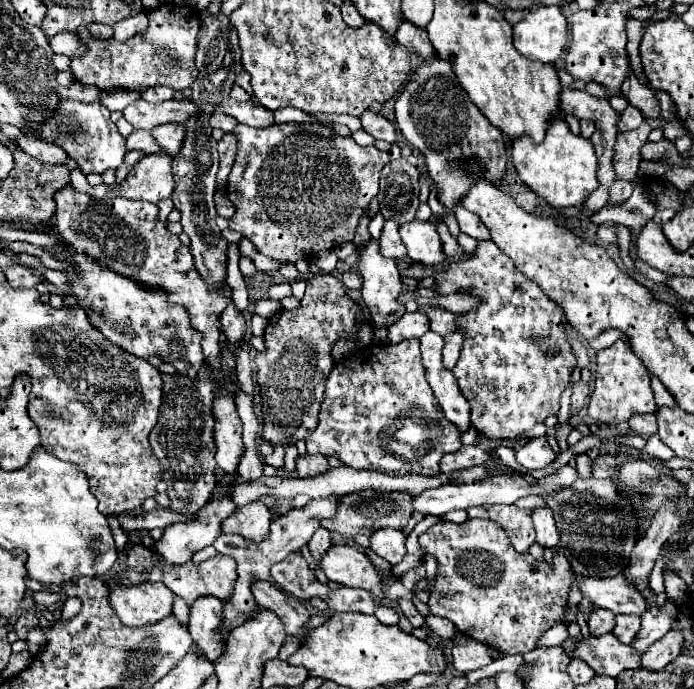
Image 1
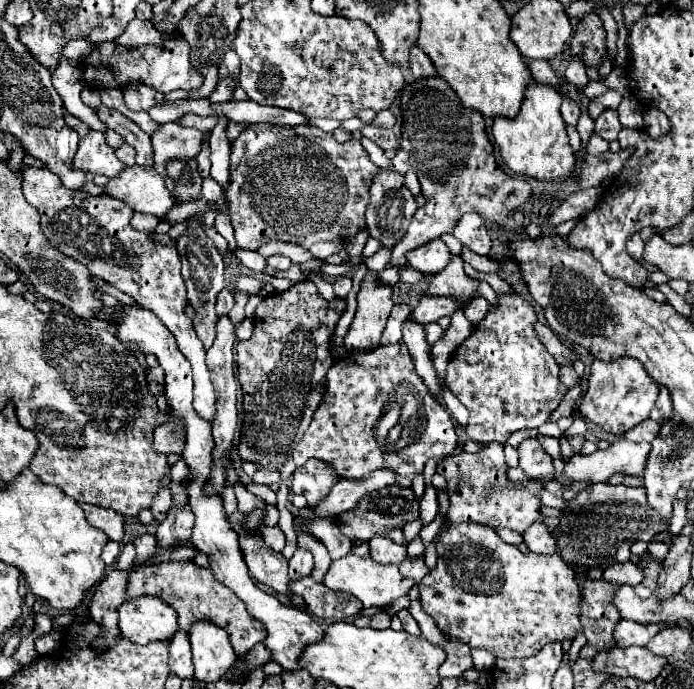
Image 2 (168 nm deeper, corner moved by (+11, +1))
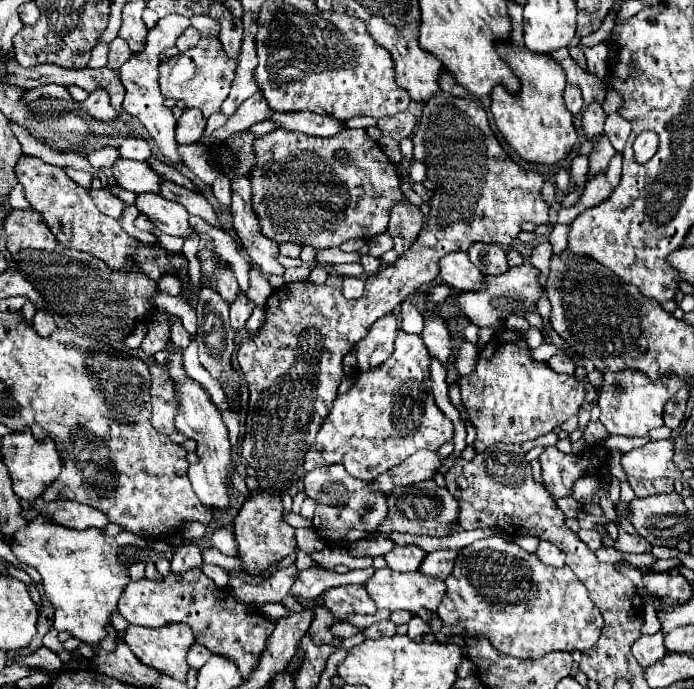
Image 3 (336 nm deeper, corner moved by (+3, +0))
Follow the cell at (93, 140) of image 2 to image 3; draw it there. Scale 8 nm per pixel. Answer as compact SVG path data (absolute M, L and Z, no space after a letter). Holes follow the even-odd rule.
M119 158L111 170L113 170L117 184L125 190L131 190L135 194L143 194L143 192L157 194L159 192L161 178L149 168L147 162Z

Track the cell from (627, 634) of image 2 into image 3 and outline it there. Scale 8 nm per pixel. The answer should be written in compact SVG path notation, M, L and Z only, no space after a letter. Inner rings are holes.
M659 630L657 634L653 634L653 636L641 636L635 644L633 644L633 656L637 658L637 662L643 666L643 668L649 668L649 666L653 666L655 662L659 662L665 654L667 654L667 650L665 650L665 646L663 646L663 632Z

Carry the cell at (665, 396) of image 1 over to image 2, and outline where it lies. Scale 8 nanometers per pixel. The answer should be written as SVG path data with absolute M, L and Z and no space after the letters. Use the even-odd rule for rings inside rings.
M659 387L659 397L651 409L651 419L659 423L659 421L669 419L671 415L673 415L673 405L669 401L669 391L665 387Z

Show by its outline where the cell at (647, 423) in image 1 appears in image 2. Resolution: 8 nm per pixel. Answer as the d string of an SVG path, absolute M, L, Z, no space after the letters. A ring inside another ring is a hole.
M645 419L639 425L635 425L633 429L625 431L623 437L629 439L629 441L647 441L647 443L651 443L657 437L657 423L651 421L651 419Z

